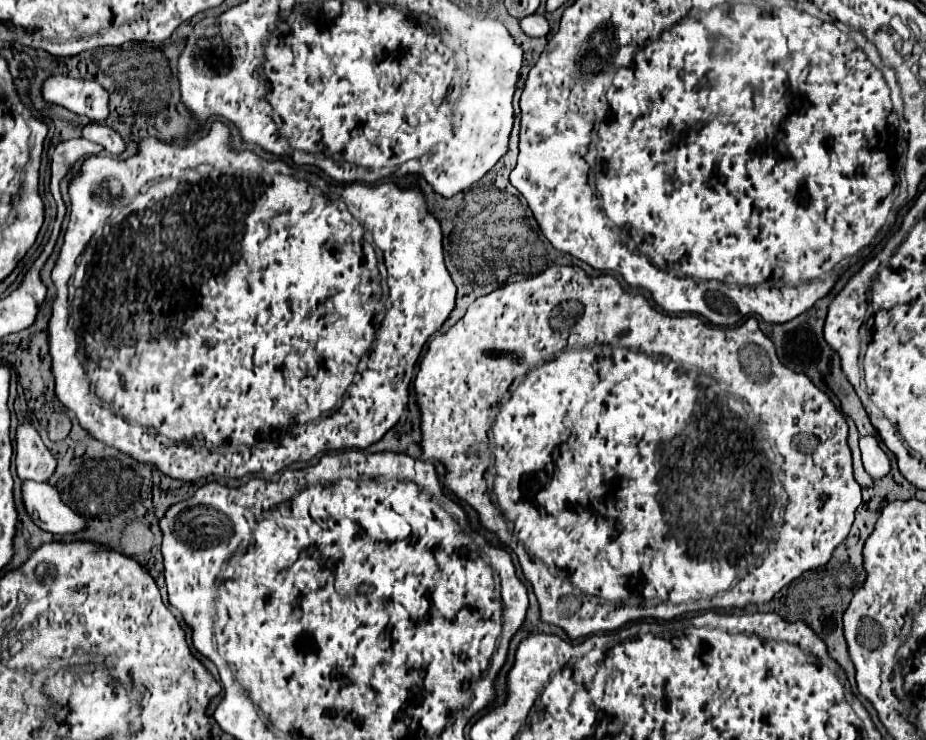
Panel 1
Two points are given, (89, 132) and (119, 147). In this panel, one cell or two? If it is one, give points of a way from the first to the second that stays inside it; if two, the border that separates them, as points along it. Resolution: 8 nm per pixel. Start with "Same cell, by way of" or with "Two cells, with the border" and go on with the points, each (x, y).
Same cell, by way of (110, 147)

